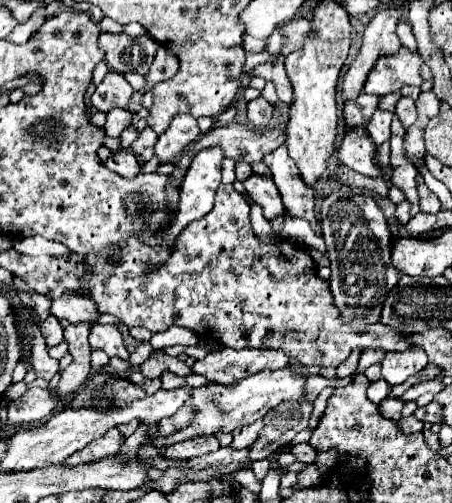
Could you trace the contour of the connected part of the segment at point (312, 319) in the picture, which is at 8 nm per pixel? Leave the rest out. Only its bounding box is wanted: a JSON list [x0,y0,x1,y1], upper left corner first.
[83,185,411,367]

